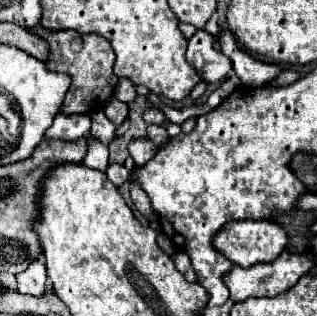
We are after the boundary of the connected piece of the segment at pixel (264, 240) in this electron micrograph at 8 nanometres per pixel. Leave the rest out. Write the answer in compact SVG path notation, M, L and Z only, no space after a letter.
M235 220L223 226L223 230L213 238L213 246L225 254L233 264L249 268L259 262L273 262L287 248L289 234L271 220Z

